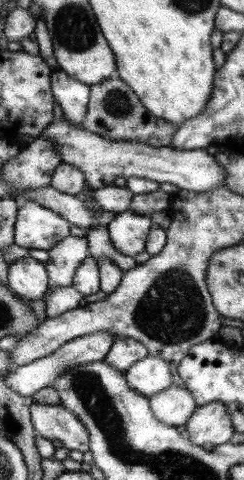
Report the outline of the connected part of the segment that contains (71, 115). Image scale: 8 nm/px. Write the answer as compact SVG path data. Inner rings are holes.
M58 68L52 74L52 93L55 93L56 103L62 107L63 118L74 126L82 125L90 108L91 85Z

